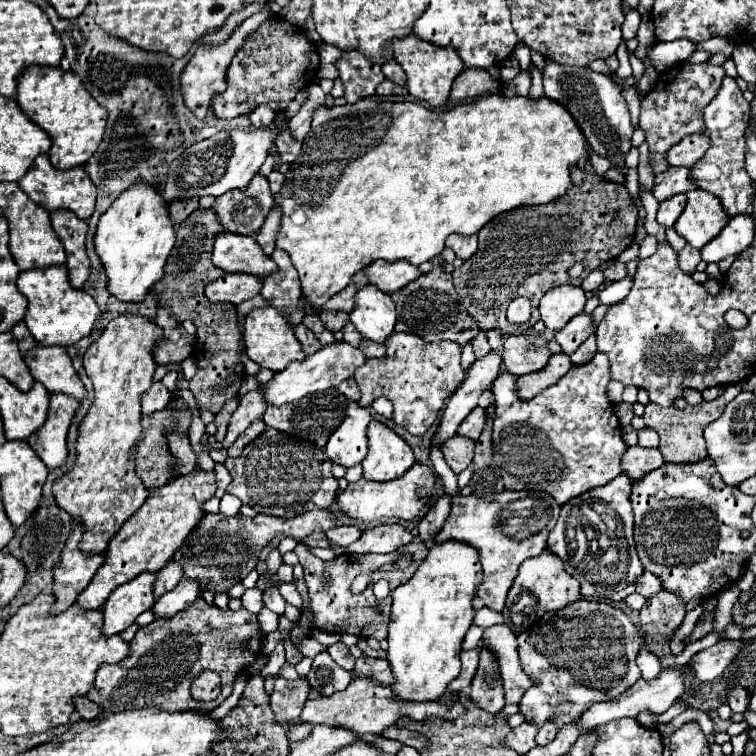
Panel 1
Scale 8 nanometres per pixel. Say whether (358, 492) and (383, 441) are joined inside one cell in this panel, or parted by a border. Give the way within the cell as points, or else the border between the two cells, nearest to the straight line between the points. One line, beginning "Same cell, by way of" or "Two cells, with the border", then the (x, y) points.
Two cells, with the border (363, 478), (375, 483), (389, 483), (389, 481), (401, 479), (410, 468), (413, 468), (415, 463)

